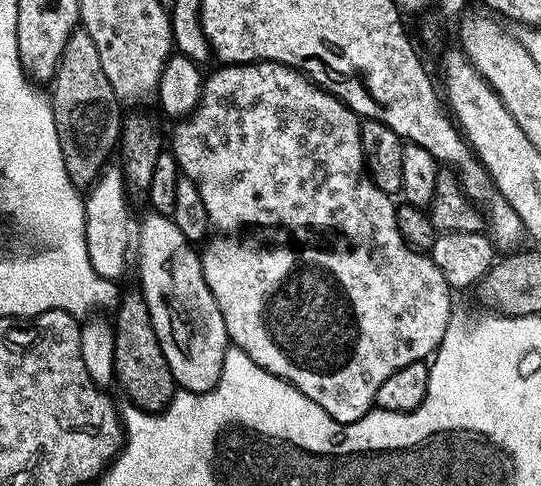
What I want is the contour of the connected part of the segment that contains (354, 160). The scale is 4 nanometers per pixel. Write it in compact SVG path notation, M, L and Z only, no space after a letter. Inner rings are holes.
M248 62L245 64L222 64L217 68L219 70L211 78L207 77L203 81L202 98L199 100L198 106L195 107L189 116L182 118L175 125L178 127L174 130L174 146L172 146L172 153L178 161L179 171L185 177L191 178L199 190L199 194L203 200L205 221L207 223L210 221L211 228L218 233L206 247L201 247L200 250L204 278L210 291L216 296L218 307L221 308L222 315L224 316L226 331L233 345L239 346L260 368L264 368L269 374L274 374L277 378L283 378L285 382L289 382L291 386L295 386L300 392L304 392L304 396L308 396L308 400L320 404L320 408L324 408L324 412L328 412L328 416L332 416L332 420L336 420L337 422L355 422L363 418L370 410L375 409L374 401L376 400L376 394L380 392L380 386L384 384L384 380L388 380L388 376L392 376L392 372L404 368L404 364L412 364L413 362L429 359L437 351L438 347L441 346L442 337L446 335L446 331L452 325L452 317L450 318L451 288L444 280L443 274L440 273L440 268L436 268L436 264L430 259L429 253L415 250L406 242L404 236L400 234L397 228L395 199L391 195L380 192L380 188L376 188L376 184L370 179L366 169L366 161L362 155L362 128L358 115L352 113L339 98L332 96L326 90L321 90L315 82L310 81L302 73L301 69L293 66L285 66L279 62Z

